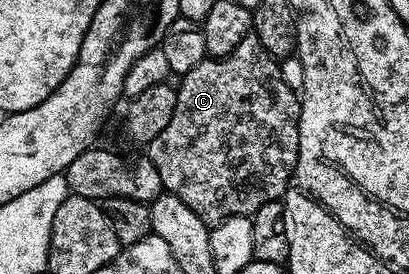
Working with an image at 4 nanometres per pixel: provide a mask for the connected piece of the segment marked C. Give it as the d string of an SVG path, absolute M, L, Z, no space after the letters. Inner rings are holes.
M252 35L245 37L231 55L206 56L180 78L175 115L171 115L171 123L147 146L147 156L155 163L155 171L159 171L162 190L183 199L207 223L250 216L263 203L281 201L289 188L299 151L301 103L295 89L293 93L292 87L281 78L277 65L280 65L278 58L272 57L267 47Z

